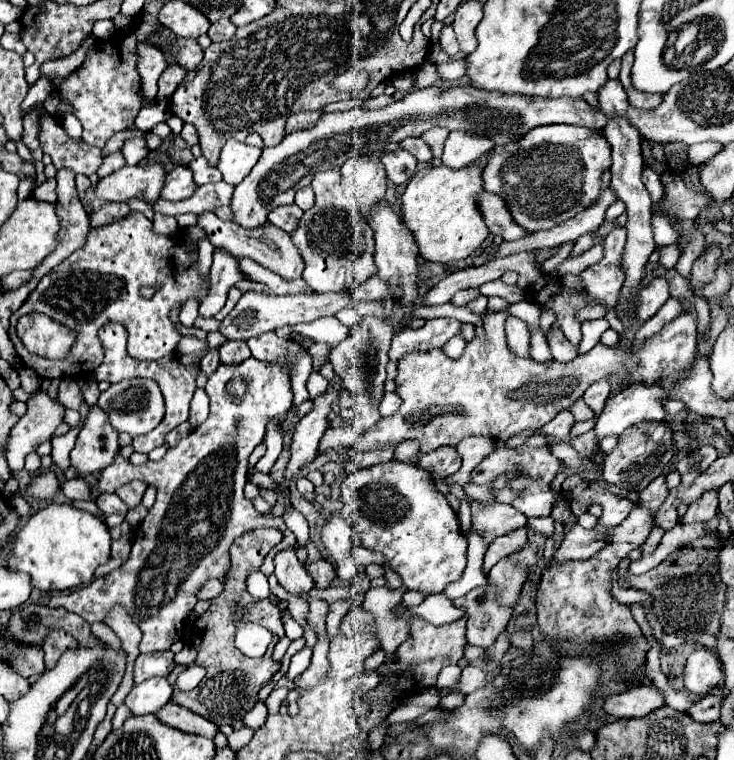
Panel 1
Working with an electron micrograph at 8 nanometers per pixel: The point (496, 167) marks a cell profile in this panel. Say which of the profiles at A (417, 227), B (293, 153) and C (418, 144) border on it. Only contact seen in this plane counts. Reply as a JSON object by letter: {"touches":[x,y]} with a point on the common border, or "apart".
{"A":{"touches":[482,179]},"B":{"touches":[550,124]},"C":"apart"}

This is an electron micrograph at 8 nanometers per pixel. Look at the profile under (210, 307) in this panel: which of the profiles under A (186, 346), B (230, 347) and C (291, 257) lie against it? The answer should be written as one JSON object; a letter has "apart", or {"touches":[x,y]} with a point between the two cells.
{"A":"apart","B":"apart","C":{"touches":[227,250]}}

